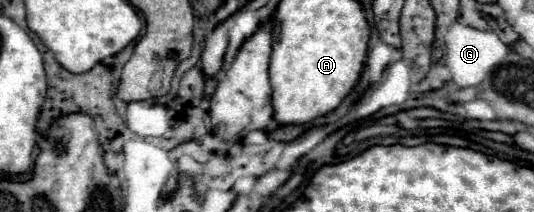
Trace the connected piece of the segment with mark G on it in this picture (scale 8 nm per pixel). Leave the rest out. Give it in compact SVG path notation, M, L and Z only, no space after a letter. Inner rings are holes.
M452 25L452 29L448 29L448 33L444 35L444 41L446 41L446 65L452 73L452 79L454 83L462 89L462 87L476 87L484 81L486 73L500 65L502 59L510 53L510 47L504 45L498 37L498 33L492 33L492 31L478 31L478 29L472 29L468 25Z

